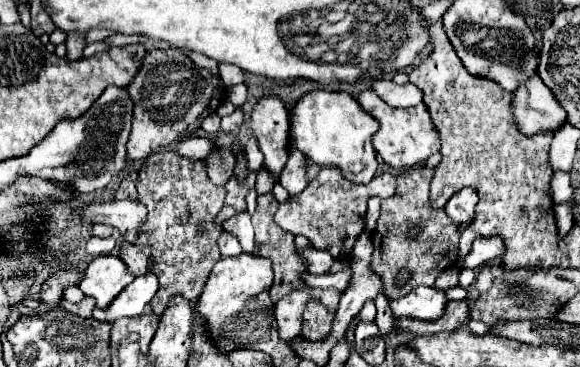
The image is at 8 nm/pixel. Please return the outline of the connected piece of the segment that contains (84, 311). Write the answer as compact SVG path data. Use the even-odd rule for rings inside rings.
M85 296L85 298L83 298L81 302L77 302L77 304L67 302L67 300L61 300L59 304L61 304L65 310L69 310L69 312L81 316L81 318L91 318L91 312L93 312L93 308L95 308L93 298L89 298L89 296Z

